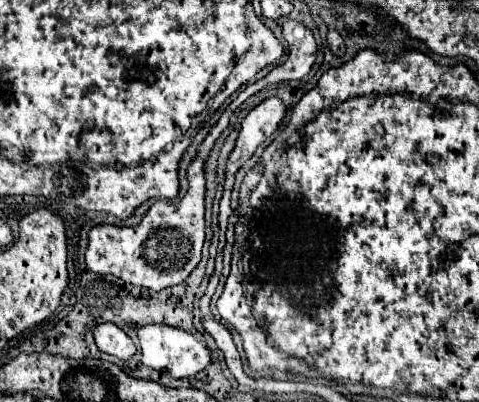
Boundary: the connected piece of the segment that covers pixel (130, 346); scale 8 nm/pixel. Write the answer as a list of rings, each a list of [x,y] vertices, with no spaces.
[[[105,322],[93,328],[93,338],[99,346],[101,352],[113,354],[121,360],[129,360],[135,354],[135,344],[133,340],[113,322]]]

